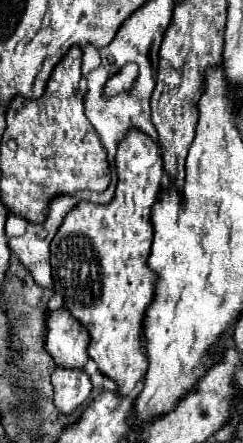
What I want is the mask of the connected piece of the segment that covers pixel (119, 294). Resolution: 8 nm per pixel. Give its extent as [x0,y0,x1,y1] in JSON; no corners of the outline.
[51,131,163,395]

